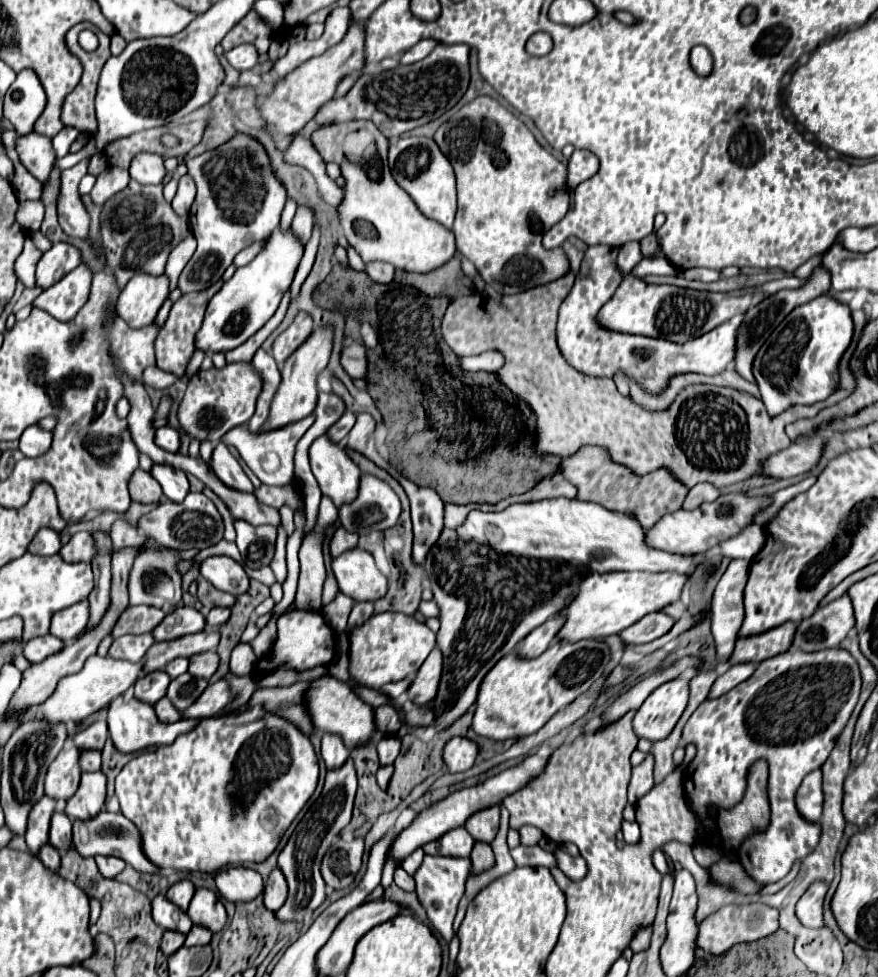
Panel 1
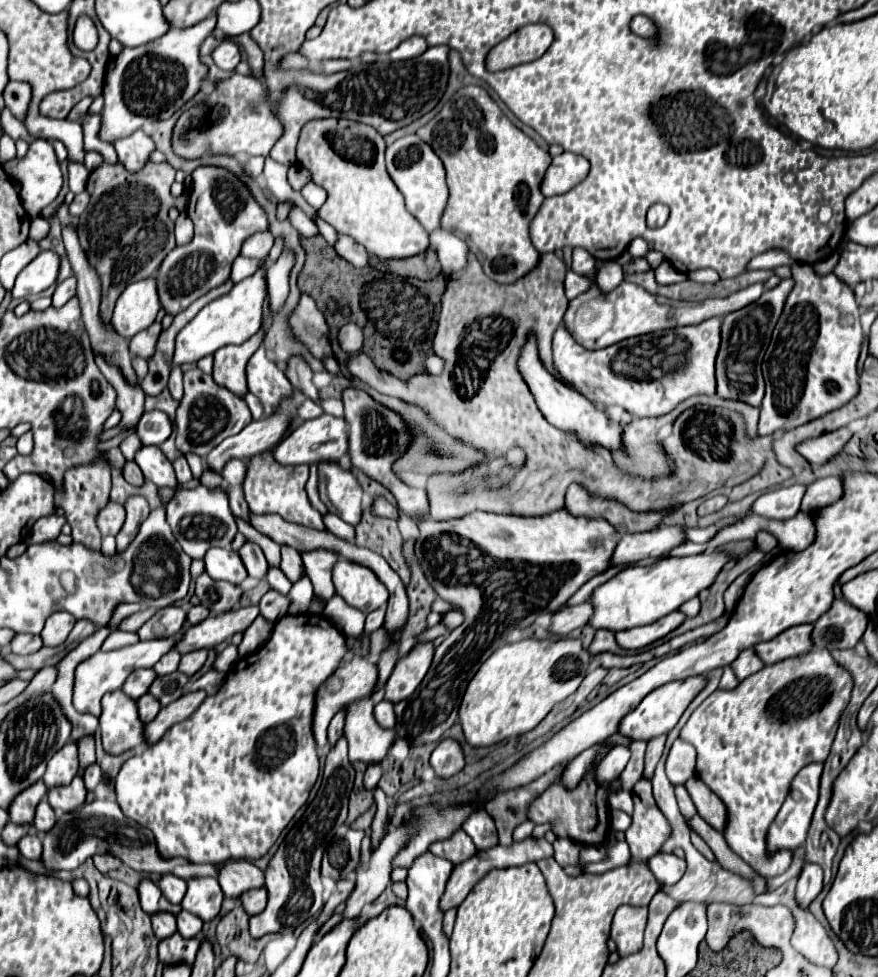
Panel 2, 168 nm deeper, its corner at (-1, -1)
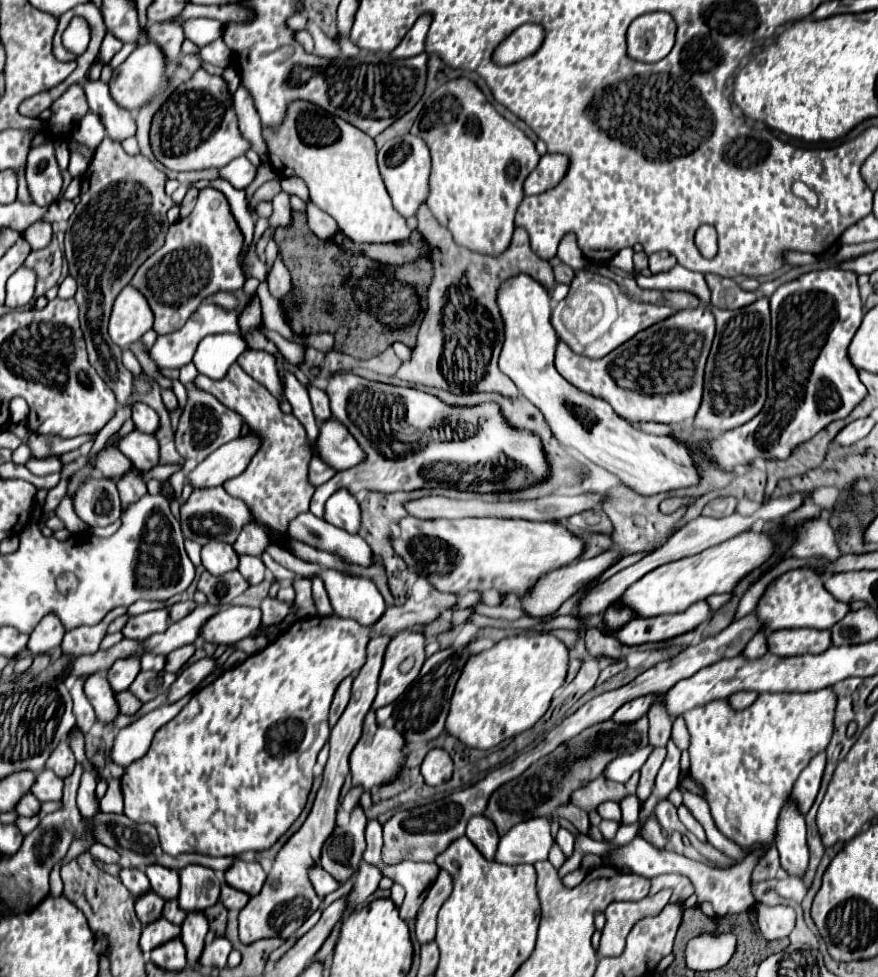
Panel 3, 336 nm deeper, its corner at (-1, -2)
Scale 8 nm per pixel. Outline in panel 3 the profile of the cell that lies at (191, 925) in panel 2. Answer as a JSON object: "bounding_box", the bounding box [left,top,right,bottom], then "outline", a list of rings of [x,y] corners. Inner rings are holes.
{"bounding_box":[162,899,186,925],"outline":[[[168,899],[168,901],[164,903],[164,911],[162,911],[162,915],[164,915],[168,921],[180,925],[180,923],[184,921],[186,911],[180,911],[180,905],[178,905],[176,899]]]}

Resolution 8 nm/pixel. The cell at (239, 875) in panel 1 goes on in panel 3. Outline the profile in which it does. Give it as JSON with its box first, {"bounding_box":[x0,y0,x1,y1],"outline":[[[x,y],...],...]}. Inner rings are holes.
{"bounding_box":[226,859,266,895],"outline":[[[238,859],[228,871],[226,871],[226,883],[238,891],[244,891],[246,895],[258,895],[262,885],[266,881],[264,867],[254,859]]]}

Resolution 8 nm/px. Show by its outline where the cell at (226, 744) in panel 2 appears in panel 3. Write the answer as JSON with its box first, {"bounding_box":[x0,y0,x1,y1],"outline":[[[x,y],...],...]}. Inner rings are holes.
{"bounding_box":[122,615,368,857],"outline":[[[336,615],[328,617],[306,617],[290,625],[286,633],[282,633],[278,639],[274,639],[268,647],[258,651],[256,655],[250,655],[244,663],[222,671],[222,675],[198,691],[186,707],[170,721],[166,727],[162,727],[150,745],[150,751],[126,767],[126,773],[122,777],[122,795],[124,795],[124,815],[132,819],[134,823],[150,823],[158,829],[160,845],[164,853],[168,855],[180,855],[184,851],[200,851],[204,855],[212,857],[228,857],[228,855],[240,855],[246,851],[264,851],[272,847],[286,831],[288,827],[300,817],[308,793],[312,789],[312,769],[316,763],[316,757],[324,743],[330,737],[328,727],[328,709],[332,703],[332,695],[340,683],[340,679],[348,677],[352,671],[358,671],[364,665],[364,647],[368,645],[368,627],[360,627],[360,623],[352,619],[340,619]]]}

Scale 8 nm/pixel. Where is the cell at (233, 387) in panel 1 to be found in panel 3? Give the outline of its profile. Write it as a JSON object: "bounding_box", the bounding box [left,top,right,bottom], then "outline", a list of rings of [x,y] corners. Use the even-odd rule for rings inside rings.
{"bounding_box":[176,385,242,463],"outline":[[[188,385],[186,389],[188,389],[188,405],[180,415],[180,423],[176,429],[176,449],[186,461],[200,463],[220,445],[224,445],[232,439],[238,439],[240,431],[242,431],[242,423],[240,423],[240,415],[224,409],[224,405],[218,403],[214,395],[208,395],[204,391],[196,389],[194,385]]]}

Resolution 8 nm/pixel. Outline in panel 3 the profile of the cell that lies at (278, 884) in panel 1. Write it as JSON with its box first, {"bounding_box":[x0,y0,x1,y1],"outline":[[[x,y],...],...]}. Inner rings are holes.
{"bounding_box":[220,883,250,911],"outline":[[[226,883],[220,887],[220,901],[228,911],[240,911],[240,907],[244,907],[244,903],[248,903],[248,899],[250,899],[248,895],[232,889]]]}

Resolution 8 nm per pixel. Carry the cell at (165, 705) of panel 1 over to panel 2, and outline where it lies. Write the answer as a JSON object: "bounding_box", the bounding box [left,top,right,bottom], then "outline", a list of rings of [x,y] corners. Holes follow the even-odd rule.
{"bounding_box":[136,694,162,722],"outline":[[[146,694],[136,704],[138,704],[138,710],[140,710],[140,718],[144,718],[144,722],[152,722],[158,716],[160,708],[162,708],[160,702],[152,694]]]}

